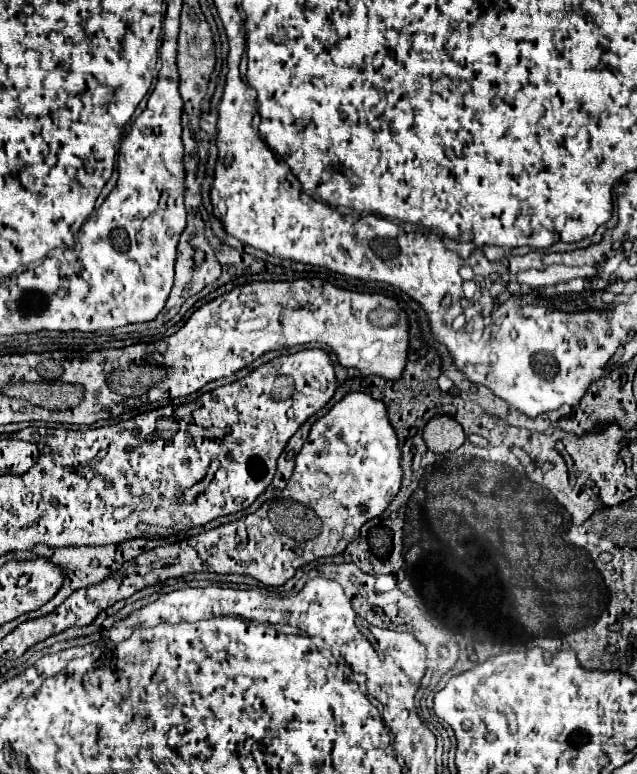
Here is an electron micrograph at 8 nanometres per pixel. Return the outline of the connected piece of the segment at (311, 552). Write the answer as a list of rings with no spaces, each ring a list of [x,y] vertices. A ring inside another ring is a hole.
[[[346,395],[312,425],[308,439],[296,457],[296,467],[286,489],[276,499],[262,503],[258,511],[242,519],[248,541],[242,541],[238,533],[234,533],[234,523],[228,523],[172,545],[160,545],[124,563],[124,567],[100,585],[72,593],[54,609],[54,613],[64,613],[68,601],[88,601],[88,605],[96,605],[96,613],[72,613],[72,621],[68,621],[68,629],[74,625],[86,627],[100,611],[104,611],[102,597],[108,601],[112,597],[114,605],[148,585],[198,571],[238,573],[254,577],[264,585],[280,587],[292,579],[294,571],[302,565],[318,557],[342,553],[346,545],[358,537],[360,527],[366,521],[380,517],[388,509],[402,481],[400,459],[402,451],[384,403],[370,395]],[[346,527],[352,527],[350,537],[346,535]]]

